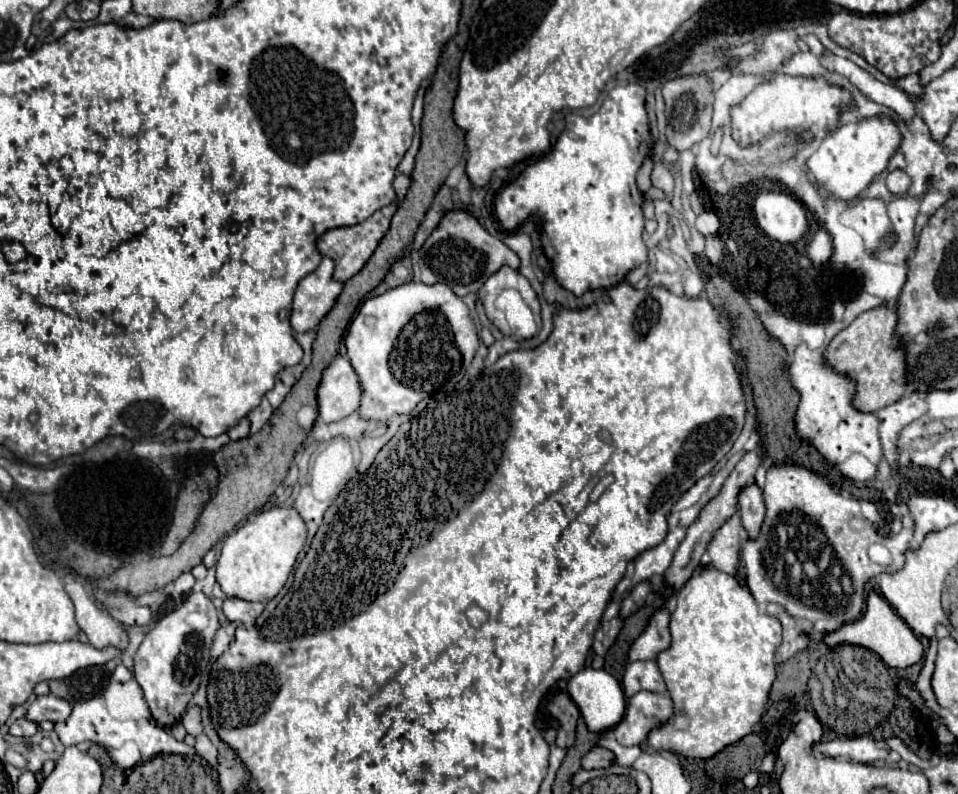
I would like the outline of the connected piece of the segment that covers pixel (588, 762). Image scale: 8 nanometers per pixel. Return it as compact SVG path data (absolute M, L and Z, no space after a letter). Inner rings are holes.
M596 746L592 748L584 758L582 758L582 768L586 770L594 770L594 768L608 768L616 762L614 754L608 750L608 748L602 748L602 746Z

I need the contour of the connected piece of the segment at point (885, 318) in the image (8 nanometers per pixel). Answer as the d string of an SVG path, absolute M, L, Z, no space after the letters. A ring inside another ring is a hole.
M878 306L860 314L848 328L838 332L824 350L824 362L856 382L856 394L852 406L860 412L878 412L880 408L894 404L906 392L906 362L904 350L894 334L896 308Z

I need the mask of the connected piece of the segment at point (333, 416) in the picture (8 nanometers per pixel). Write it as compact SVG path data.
M334 358L316 388L318 400L318 420L320 422L336 422L356 412L360 406L362 388L358 376L348 358Z

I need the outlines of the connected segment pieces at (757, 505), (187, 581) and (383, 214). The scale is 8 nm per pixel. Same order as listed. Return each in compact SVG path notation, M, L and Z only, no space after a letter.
M756 484L746 486L738 498L738 512L748 532L748 538L756 538L756 534L760 534L760 526L764 522L764 510L766 506L764 506L762 490Z
M188 572L188 574L182 574L178 580L174 580L174 584L172 584L172 588L178 592L178 594L188 594L190 590L192 590L192 586L194 586L194 576Z
M398 174L396 180L394 180L396 198L394 198L388 206L380 208L380 210L374 212L368 220L364 220L364 222L360 222L360 224L356 224L356 226L346 226L346 228L334 228L334 230L328 230L328 232L324 232L324 234L316 240L316 248L318 248L318 252L320 252L322 256L328 256L328 258L334 260L334 274L332 274L334 280L338 280L338 282L346 282L348 278L352 278L354 274L358 274L358 272L362 270L362 266L368 262L368 258L370 258L372 252L376 250L378 242L380 242L382 236L386 234L386 230L388 230L388 226L390 226L390 220L392 220L394 212L398 210L398 204L400 204L402 198L406 196L408 186L410 186L410 176L402 176L402 174Z

